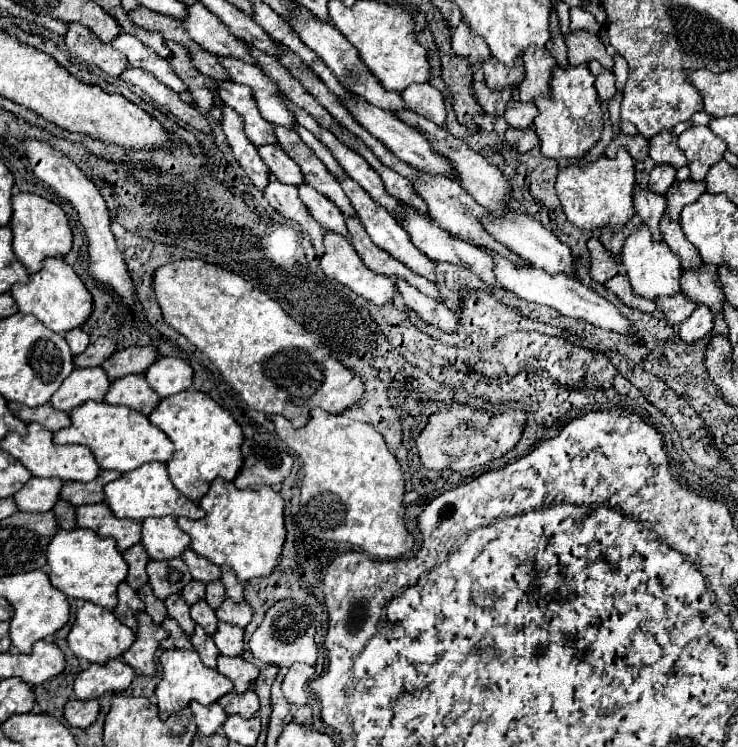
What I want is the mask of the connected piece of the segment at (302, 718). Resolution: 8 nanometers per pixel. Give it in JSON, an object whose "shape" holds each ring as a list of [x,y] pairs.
{"shape":[[[291,704],[291,716],[299,724],[311,724],[311,708],[309,706],[295,706],[295,704]]]}

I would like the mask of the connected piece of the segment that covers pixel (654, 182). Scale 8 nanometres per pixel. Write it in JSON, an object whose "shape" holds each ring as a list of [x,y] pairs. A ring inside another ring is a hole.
{"shape":[[[655,166],[651,170],[651,178],[649,178],[649,190],[655,194],[665,194],[671,184],[675,182],[675,168],[667,168],[667,166]]]}

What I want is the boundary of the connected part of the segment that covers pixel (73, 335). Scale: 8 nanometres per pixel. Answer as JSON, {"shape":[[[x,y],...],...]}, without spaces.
{"shape":[[[73,328],[73,330],[67,330],[67,332],[65,332],[65,340],[67,340],[73,356],[77,356],[79,352],[83,352],[83,348],[87,348],[87,344],[89,344],[89,334],[83,332],[81,328]]]}

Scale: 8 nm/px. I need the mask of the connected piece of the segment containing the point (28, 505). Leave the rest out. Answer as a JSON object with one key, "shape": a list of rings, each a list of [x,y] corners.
{"shape":[[[31,476],[25,482],[25,486],[17,494],[13,494],[13,500],[17,504],[17,510],[49,512],[55,500],[59,500],[59,488],[61,488],[61,480]]]}

